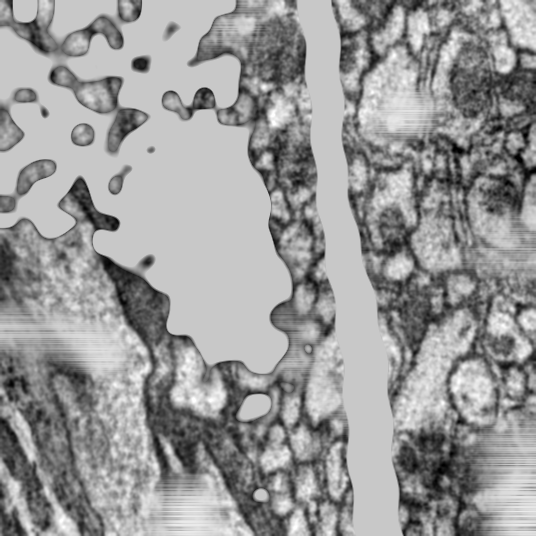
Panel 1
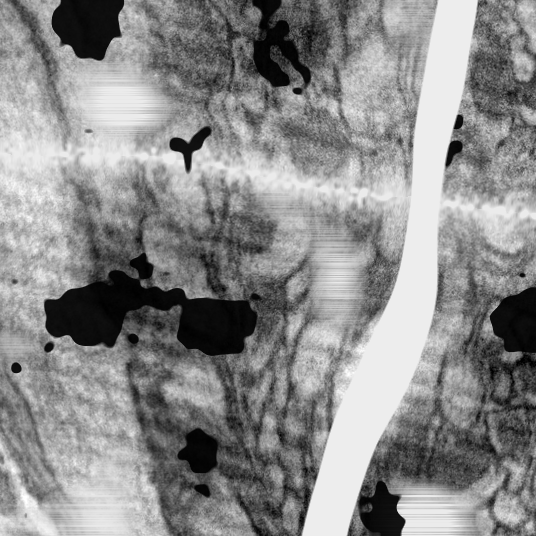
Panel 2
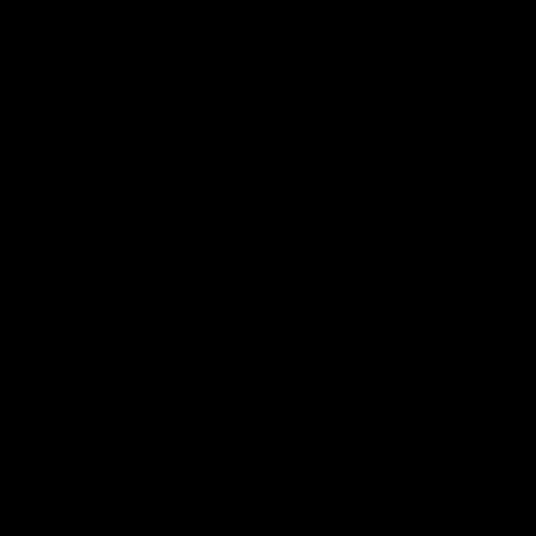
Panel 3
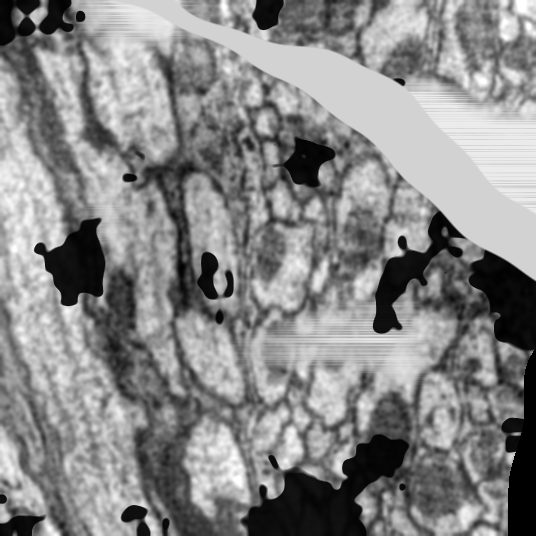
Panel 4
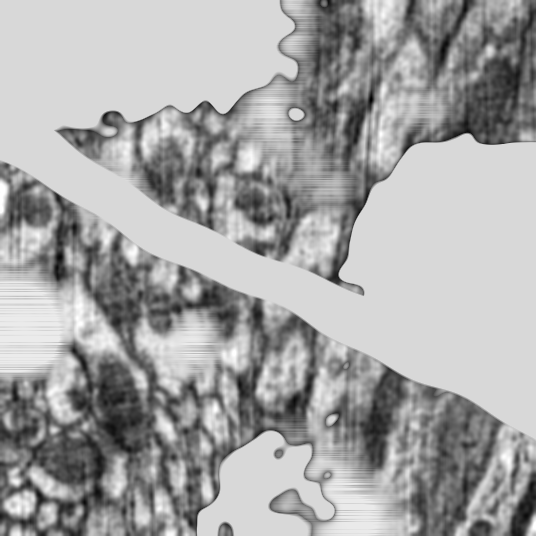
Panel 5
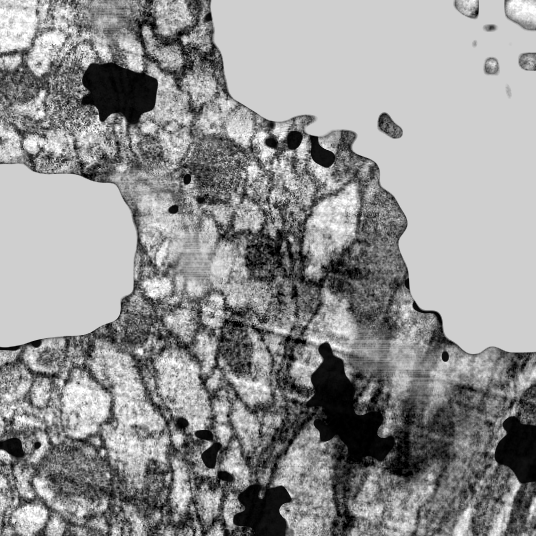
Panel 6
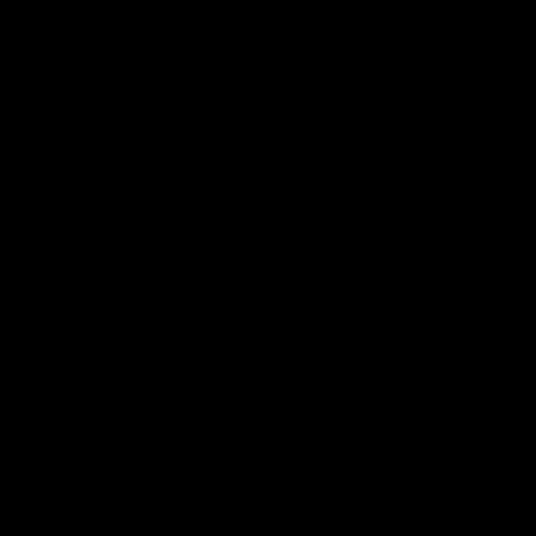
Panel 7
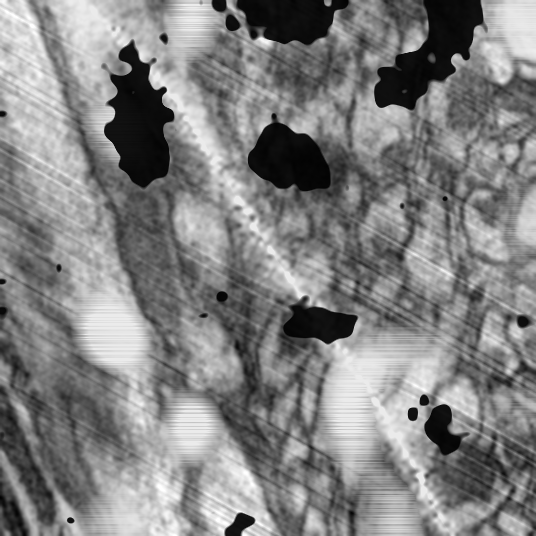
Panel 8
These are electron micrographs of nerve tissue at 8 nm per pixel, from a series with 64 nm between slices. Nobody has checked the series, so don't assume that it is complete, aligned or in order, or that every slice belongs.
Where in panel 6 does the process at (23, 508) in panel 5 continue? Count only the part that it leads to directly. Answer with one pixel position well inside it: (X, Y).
(29, 520)

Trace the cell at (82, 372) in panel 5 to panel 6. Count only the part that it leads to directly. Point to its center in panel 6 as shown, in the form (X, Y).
(86, 406)

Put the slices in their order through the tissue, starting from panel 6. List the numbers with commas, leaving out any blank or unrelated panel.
6, 8, 1, 2, 4, 5

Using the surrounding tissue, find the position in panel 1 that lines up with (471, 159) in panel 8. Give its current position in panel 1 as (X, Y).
(474, 149)

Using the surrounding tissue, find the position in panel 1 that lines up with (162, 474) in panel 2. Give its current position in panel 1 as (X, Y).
(165, 483)

